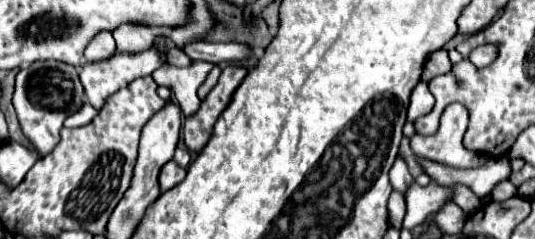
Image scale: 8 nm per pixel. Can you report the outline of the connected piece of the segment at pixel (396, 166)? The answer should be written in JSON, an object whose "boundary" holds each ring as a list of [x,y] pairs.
{"boundary":[[[401,155],[395,159],[395,163],[393,163],[391,171],[389,171],[389,177],[391,177],[393,189],[397,189],[397,191],[401,191],[401,193],[405,193],[407,187],[413,183],[413,177],[411,177],[411,173],[409,173],[409,169],[407,169],[407,163],[403,161]]]}

